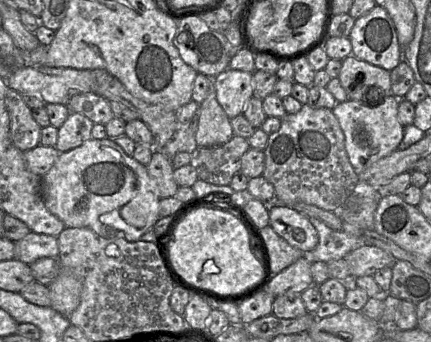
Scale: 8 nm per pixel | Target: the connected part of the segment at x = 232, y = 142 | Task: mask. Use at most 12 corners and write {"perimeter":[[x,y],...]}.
{"perimeter":[[234,135],[227,143],[198,147],[190,165],[198,179],[229,185],[250,149]]}

